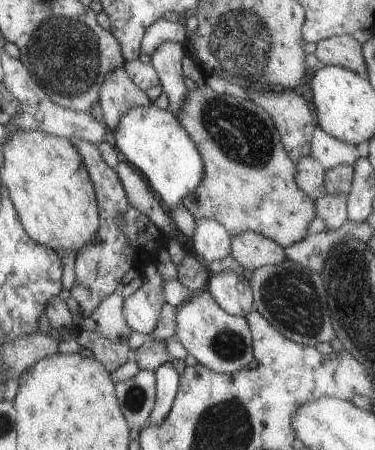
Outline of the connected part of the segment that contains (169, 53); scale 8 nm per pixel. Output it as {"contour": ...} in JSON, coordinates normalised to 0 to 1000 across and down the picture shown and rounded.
{"contour":[[[437,91],[403,120],[403,142],[427,167],[429,191],[451,220],[448,244],[472,258],[501,200],[491,182],[485,131],[499,122],[491,96]]]}

